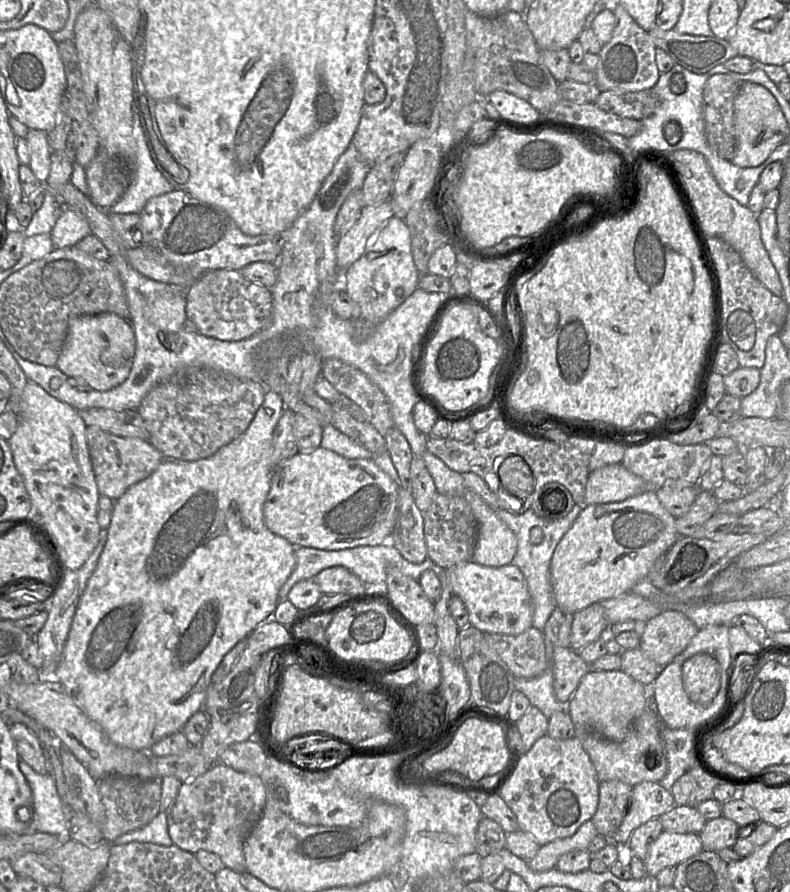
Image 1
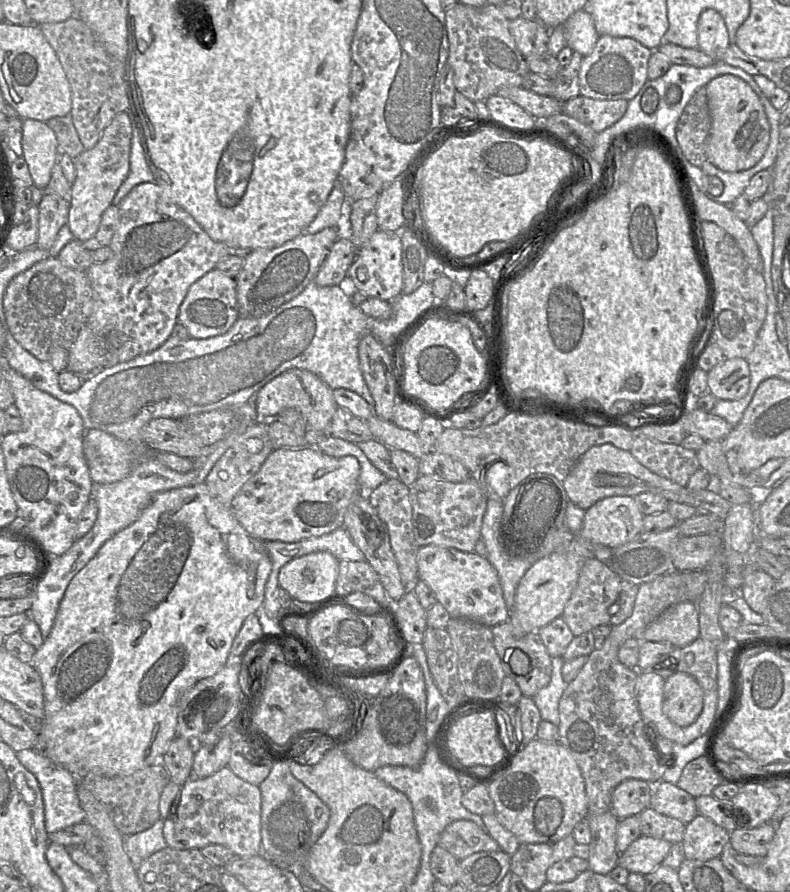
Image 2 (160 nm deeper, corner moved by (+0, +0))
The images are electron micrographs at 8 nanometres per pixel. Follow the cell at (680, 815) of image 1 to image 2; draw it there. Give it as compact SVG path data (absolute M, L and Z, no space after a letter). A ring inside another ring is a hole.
M651 807L638 814L642 835L680 844L686 824L678 819L656 812Z

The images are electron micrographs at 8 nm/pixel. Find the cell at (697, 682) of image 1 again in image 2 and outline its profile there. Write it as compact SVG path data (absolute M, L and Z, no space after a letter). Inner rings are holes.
M677 672L665 678L663 711L677 725L697 719L703 708L703 689L691 675Z

